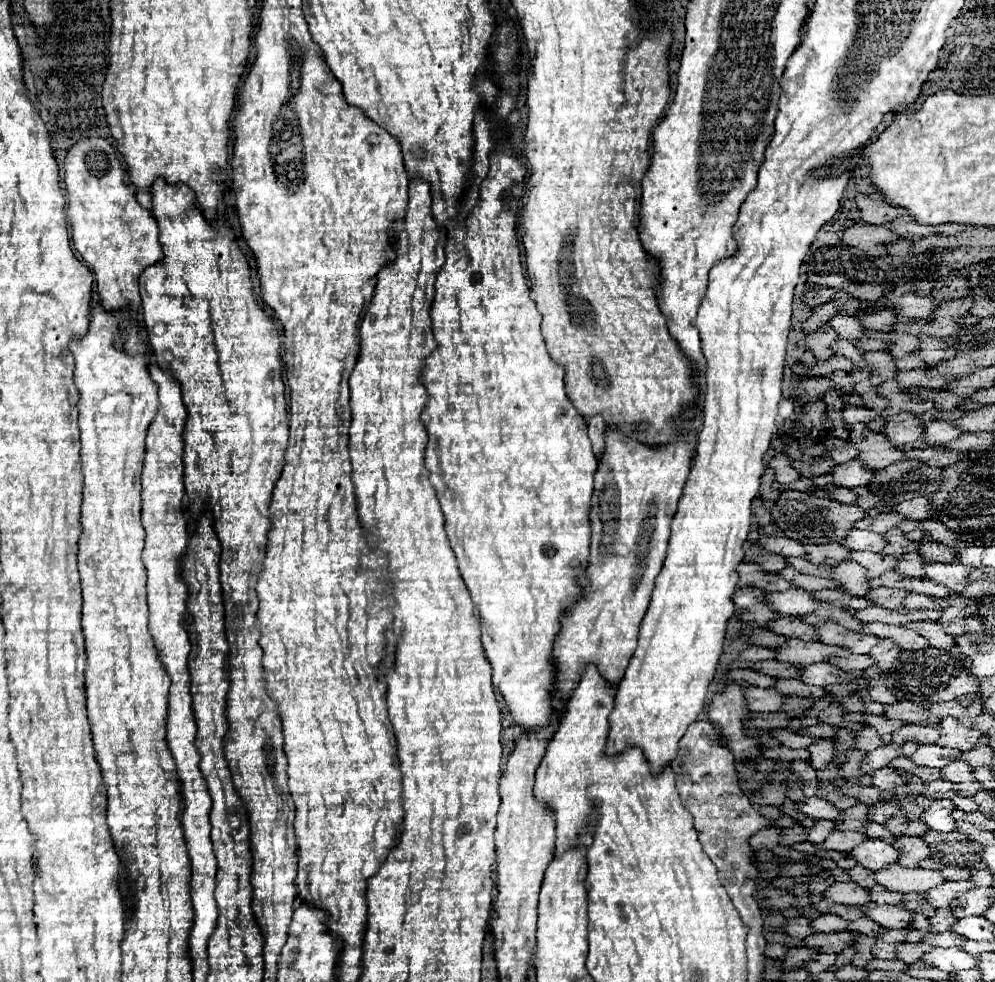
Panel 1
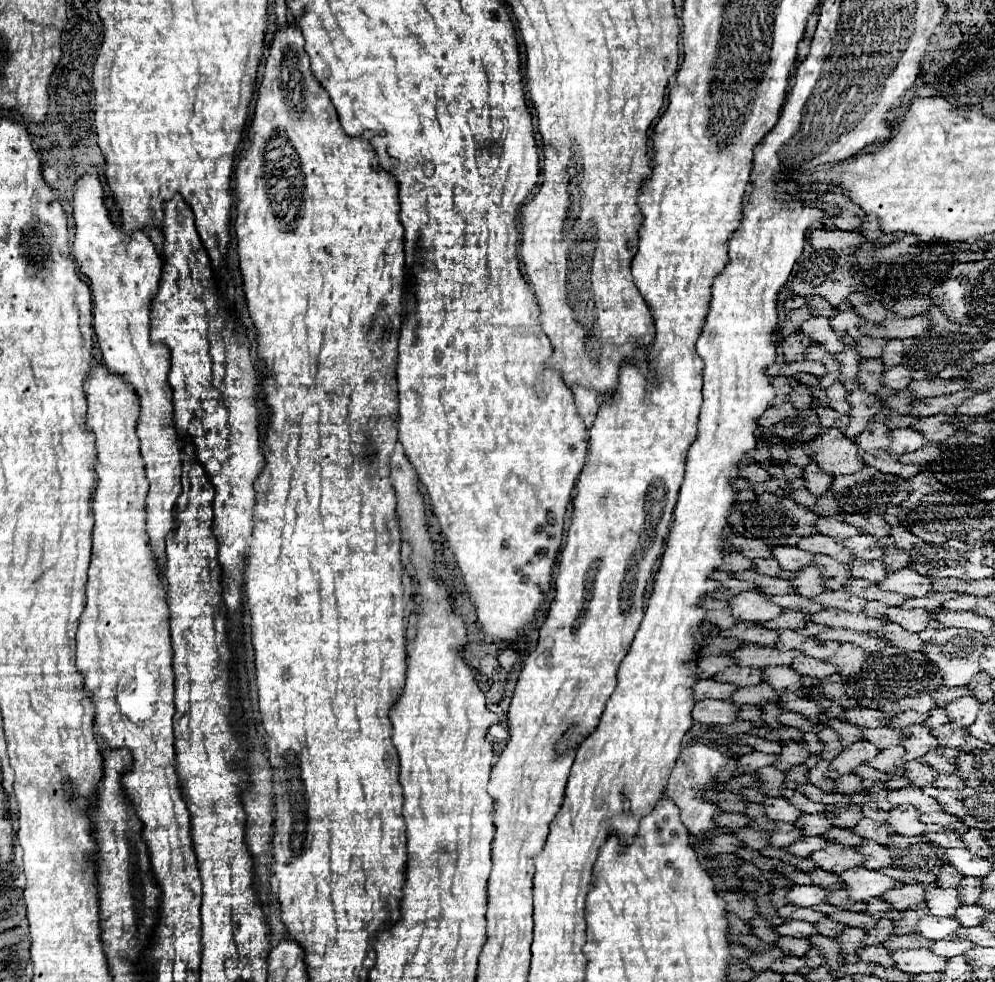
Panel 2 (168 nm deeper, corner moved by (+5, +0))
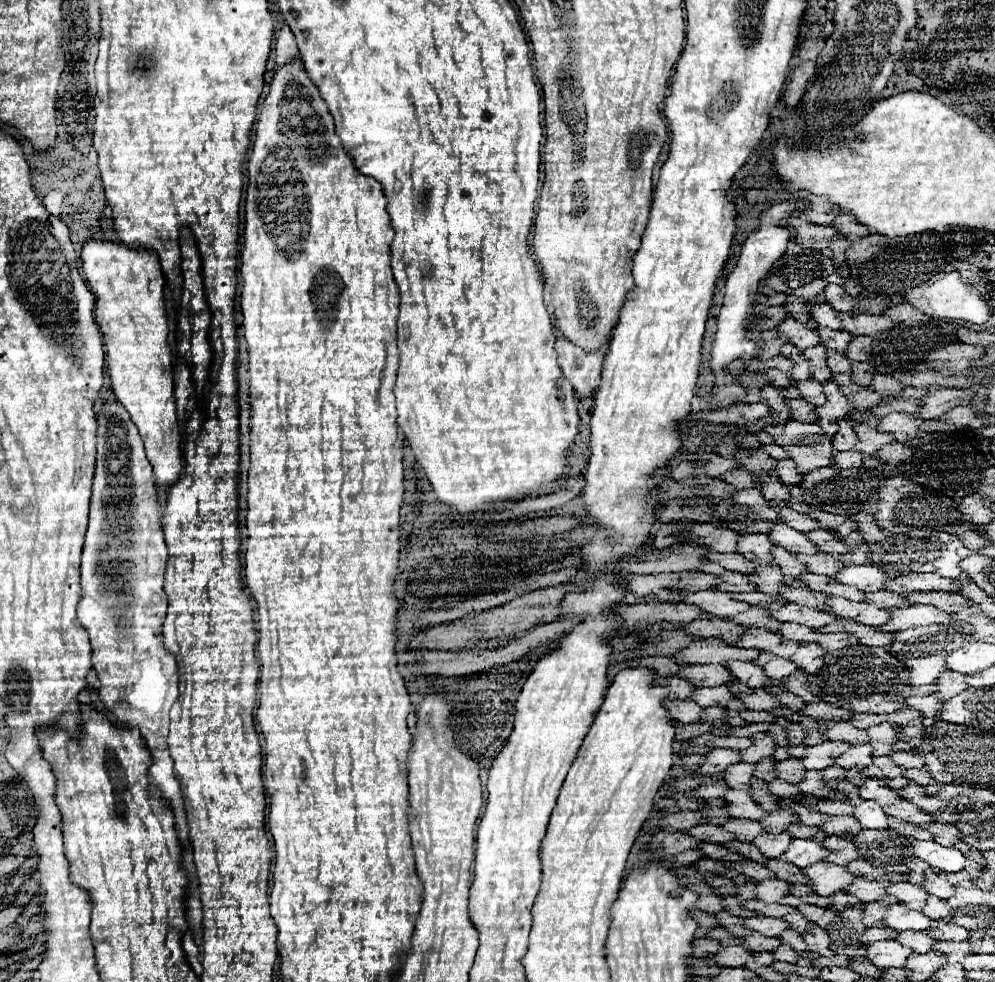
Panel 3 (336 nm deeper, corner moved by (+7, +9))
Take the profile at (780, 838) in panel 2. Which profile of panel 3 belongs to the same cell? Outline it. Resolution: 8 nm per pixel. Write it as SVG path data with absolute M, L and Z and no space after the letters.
M731 818L723 824L725 832L731 832L735 836L735 840L739 842L751 842L757 834L763 834L763 828L759 826L757 820L737 820Z

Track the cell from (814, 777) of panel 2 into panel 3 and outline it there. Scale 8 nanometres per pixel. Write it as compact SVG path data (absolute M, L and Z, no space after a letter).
M787 758L783 762L777 762L775 772L777 772L777 778L791 782L791 784L797 784L799 778L803 778L805 774L805 770L801 770L801 760L797 758Z

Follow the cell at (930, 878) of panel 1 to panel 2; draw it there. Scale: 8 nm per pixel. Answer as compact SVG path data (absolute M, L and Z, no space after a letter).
M863 865L855 867L851 871L845 871L839 877L841 877L841 881L847 883L849 899L853 899L853 901L865 901L865 899L871 899L871 897L879 897L885 891L901 885L893 877L887 877L887 875L879 873L879 871L867 869Z

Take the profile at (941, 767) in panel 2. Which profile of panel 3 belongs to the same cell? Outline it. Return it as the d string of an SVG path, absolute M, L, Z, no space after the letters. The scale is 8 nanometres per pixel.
M911 750L895 752L895 754L891 754L891 760L893 760L893 764L897 764L901 768L921 768L923 766L923 760L919 758L919 754L911 752Z

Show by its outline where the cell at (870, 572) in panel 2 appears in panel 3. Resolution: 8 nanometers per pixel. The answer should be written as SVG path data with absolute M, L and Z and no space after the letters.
M799 554L799 560L813 574L835 576L843 568L843 564L833 554L813 554L813 556L805 556L805 554L801 556Z

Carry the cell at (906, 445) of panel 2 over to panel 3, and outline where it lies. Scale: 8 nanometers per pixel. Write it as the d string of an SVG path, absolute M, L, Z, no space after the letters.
M855 424L853 426L859 442L855 444L853 450L865 454L865 456L875 456L877 450L889 442L893 442L893 438L889 438L889 434L877 434L875 428L869 428L867 424Z

